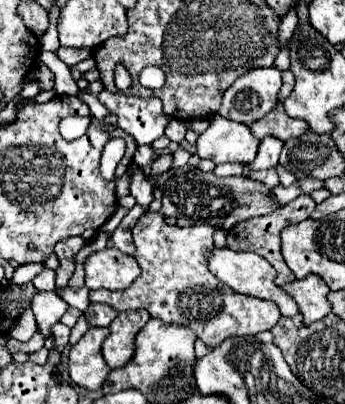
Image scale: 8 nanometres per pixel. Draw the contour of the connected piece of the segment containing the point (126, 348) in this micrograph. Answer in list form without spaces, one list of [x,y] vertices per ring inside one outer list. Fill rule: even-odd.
[[[124,311],[110,323],[110,335],[102,343],[102,355],[110,369],[122,367],[134,355],[134,337],[148,323],[148,311]]]

